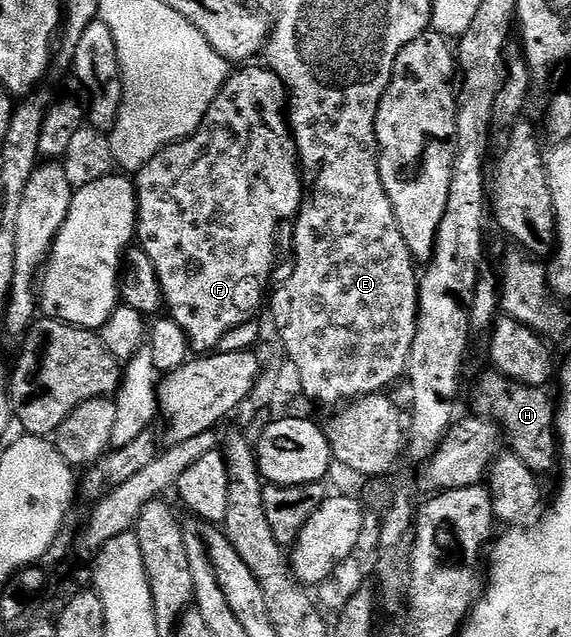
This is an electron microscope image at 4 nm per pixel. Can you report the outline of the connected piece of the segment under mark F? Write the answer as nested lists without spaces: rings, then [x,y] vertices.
[[[240,67],[240,69],[229,76],[226,84],[220,88],[219,95],[214,99],[214,103],[210,103],[210,107],[206,111],[206,115],[202,119],[200,128],[195,133],[191,133],[188,137],[182,141],[175,141],[172,145],[168,145],[162,151],[158,151],[158,155],[154,155],[154,159],[150,159],[144,164],[140,170],[135,174],[134,184],[136,187],[136,235],[135,240],[138,242],[139,248],[146,251],[146,255],[150,255],[150,259],[154,263],[154,267],[158,271],[158,279],[160,280],[160,286],[164,292],[164,305],[166,306],[167,316],[174,319],[174,323],[178,323],[178,327],[182,327],[182,331],[186,331],[186,339],[192,345],[192,352],[196,355],[207,355],[217,348],[216,345],[224,336],[227,335],[231,329],[236,329],[239,325],[244,325],[248,320],[250,322],[260,313],[262,306],[266,301],[266,293],[264,297],[264,288],[268,285],[268,280],[272,277],[272,268],[276,265],[276,232],[280,229],[280,224],[283,221],[291,222],[295,218],[296,214],[300,211],[300,205],[304,202],[306,196],[306,186],[304,178],[302,176],[302,170],[300,167],[299,160],[296,155],[296,141],[292,137],[292,130],[288,127],[288,118],[286,116],[286,90],[284,84],[278,79],[278,75],[272,72],[267,67],[261,67],[261,69],[248,69],[252,67]]]

